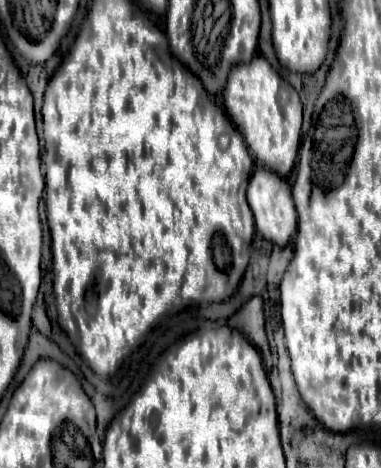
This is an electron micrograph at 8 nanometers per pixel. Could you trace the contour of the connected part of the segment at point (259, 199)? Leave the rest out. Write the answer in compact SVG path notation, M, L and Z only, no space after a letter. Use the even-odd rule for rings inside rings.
M256 166L250 184L248 184L248 204L254 212L256 220L256 232L264 236L266 240L286 246L290 244L292 236L296 234L296 210L292 202L292 190L286 178L280 178L278 174L272 174L272 170L264 170L264 166Z

